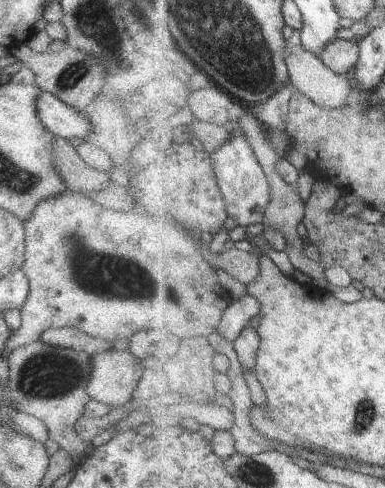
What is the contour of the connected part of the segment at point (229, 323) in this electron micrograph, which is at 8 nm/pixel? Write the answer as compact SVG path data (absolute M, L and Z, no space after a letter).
M250 294L231 299L218 329L220 335L234 343L246 328L255 324L260 312L260 302Z

